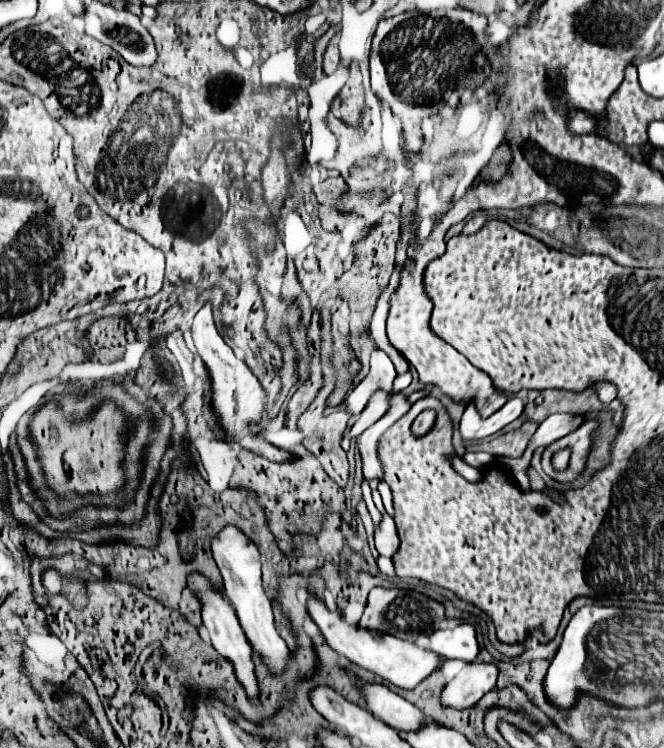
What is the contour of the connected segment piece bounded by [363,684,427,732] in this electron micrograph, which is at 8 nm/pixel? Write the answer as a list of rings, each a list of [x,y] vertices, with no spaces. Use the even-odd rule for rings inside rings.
[[[367,684],[363,694],[367,710],[399,732],[417,732],[427,724],[427,716],[415,704],[397,696],[383,684]]]

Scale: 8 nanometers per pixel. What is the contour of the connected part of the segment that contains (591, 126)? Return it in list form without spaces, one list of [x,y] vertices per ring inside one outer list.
[[[571,114],[571,120],[569,120],[569,128],[575,132],[575,134],[587,134],[587,132],[593,132],[595,130],[595,122],[591,118],[587,118],[585,114]]]

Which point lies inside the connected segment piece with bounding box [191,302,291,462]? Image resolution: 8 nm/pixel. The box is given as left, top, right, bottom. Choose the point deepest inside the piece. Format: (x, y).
(236, 394)

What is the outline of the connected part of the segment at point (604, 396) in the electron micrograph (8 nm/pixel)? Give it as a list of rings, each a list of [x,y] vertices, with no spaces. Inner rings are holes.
[[[597,382],[597,384],[593,384],[593,388],[597,390],[601,404],[609,404],[609,402],[611,402],[611,400],[615,400],[615,396],[617,396],[617,392],[615,392],[615,386],[613,386],[613,384]]]

